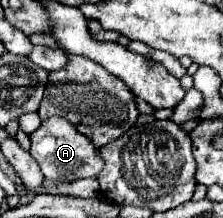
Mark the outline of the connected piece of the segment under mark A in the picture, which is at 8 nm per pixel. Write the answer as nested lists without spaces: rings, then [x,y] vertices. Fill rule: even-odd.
[[[45,118],[41,126],[29,134],[31,138],[31,156],[41,166],[41,172],[51,182],[73,182],[77,178],[97,176],[103,168],[103,160],[99,158],[99,150],[91,144],[89,138],[79,134],[71,122],[65,118]]]

